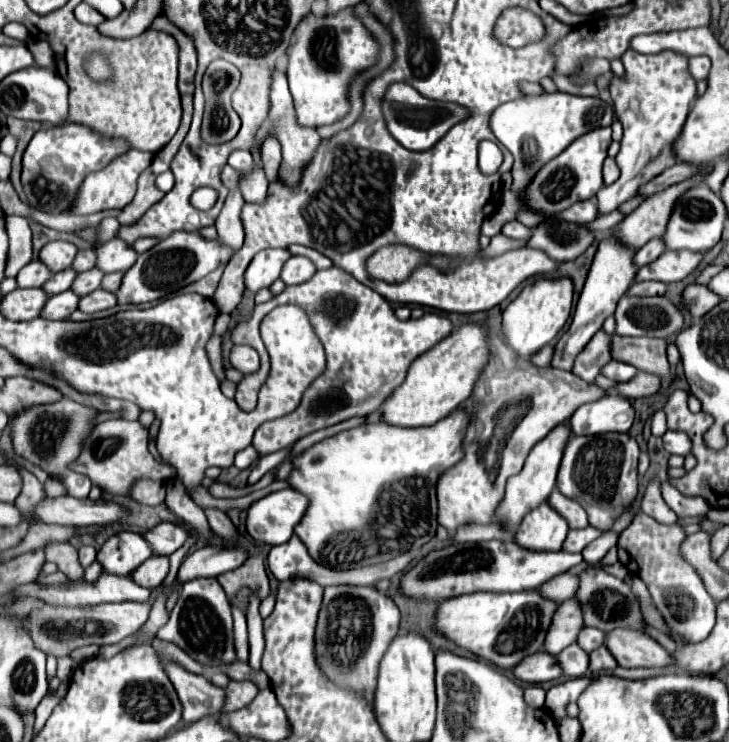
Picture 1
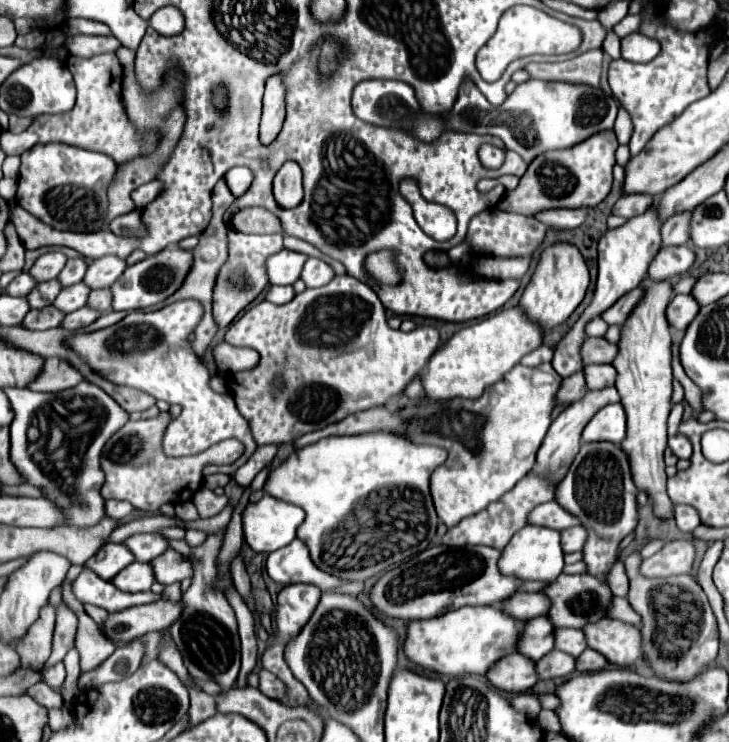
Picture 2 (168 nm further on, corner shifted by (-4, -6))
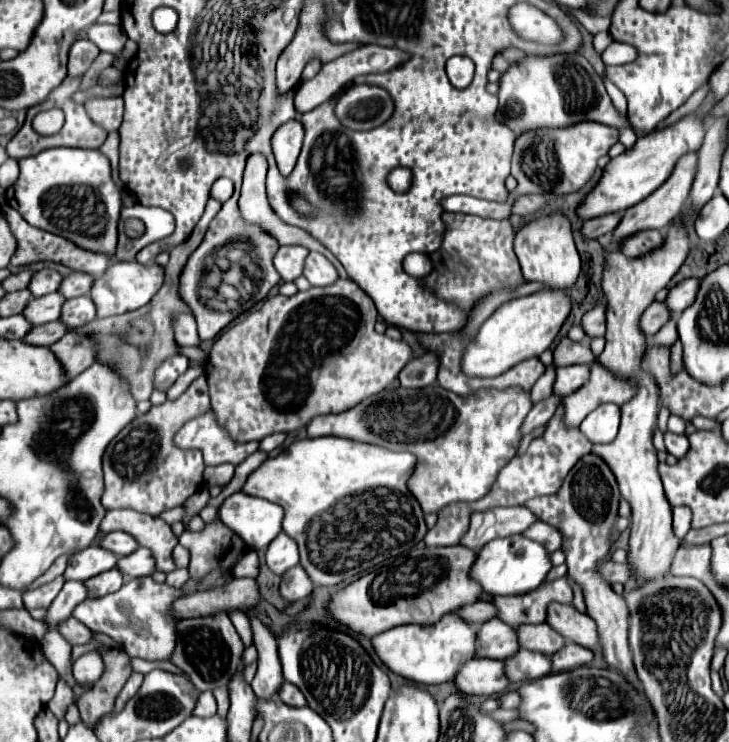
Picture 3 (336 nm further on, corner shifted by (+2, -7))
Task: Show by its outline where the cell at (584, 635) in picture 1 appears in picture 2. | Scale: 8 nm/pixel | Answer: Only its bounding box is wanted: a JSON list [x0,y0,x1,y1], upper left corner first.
[555,628,589,656]

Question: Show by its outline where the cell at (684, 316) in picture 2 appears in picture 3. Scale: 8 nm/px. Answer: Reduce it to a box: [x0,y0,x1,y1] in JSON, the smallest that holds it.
[639,301,671,337]

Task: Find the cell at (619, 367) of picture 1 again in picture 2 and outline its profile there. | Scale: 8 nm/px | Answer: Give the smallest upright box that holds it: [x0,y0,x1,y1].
[583,364,617,390]

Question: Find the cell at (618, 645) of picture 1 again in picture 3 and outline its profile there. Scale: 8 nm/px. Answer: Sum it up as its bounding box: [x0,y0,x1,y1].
[547,603,599,649]

